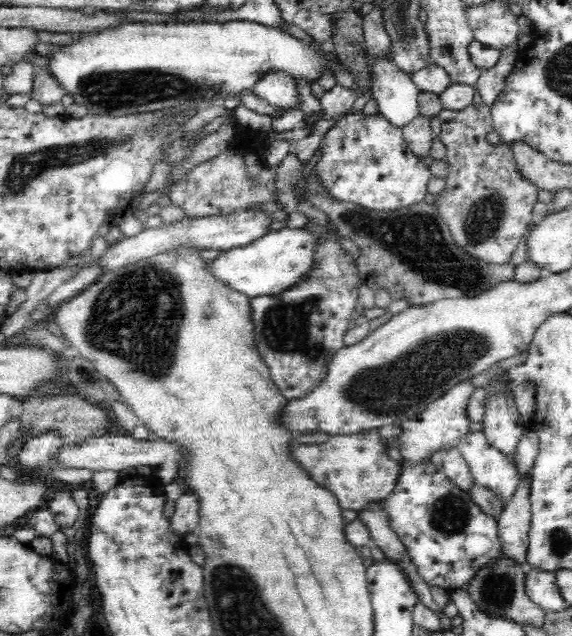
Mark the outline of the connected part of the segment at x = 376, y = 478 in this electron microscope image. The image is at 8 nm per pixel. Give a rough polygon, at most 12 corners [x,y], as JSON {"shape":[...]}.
{"shape":[[400,425],[295,443],[292,456],[342,510],[390,496],[402,465],[380,438]]}

